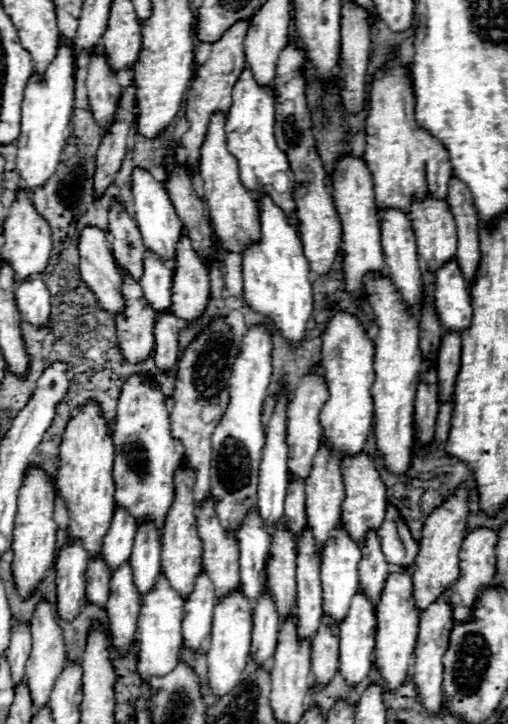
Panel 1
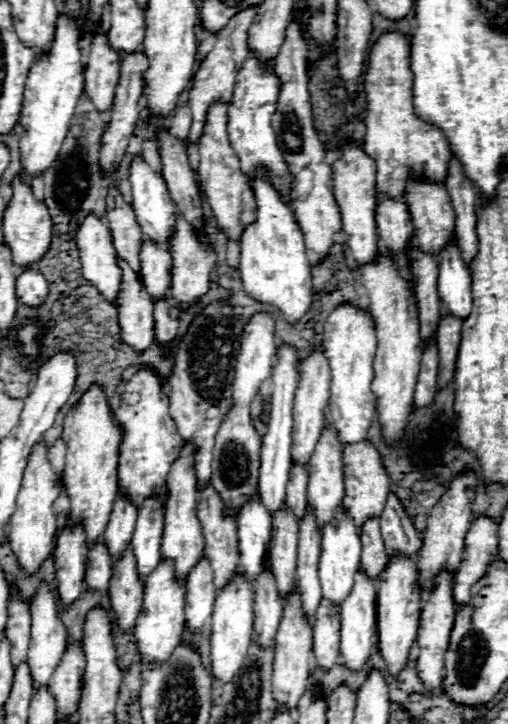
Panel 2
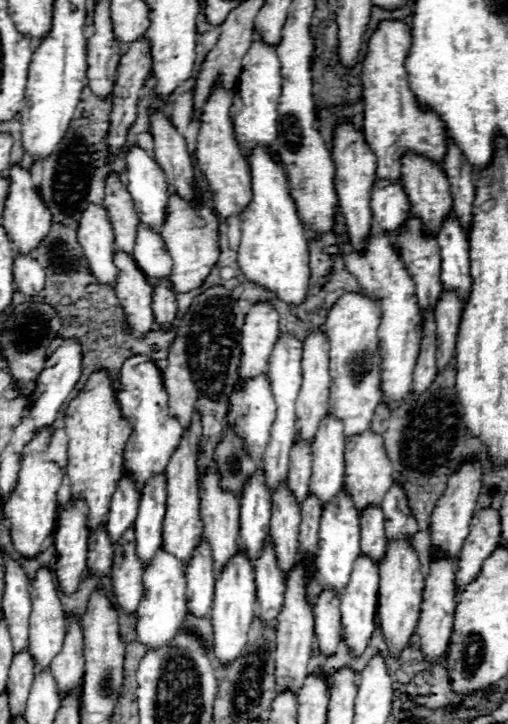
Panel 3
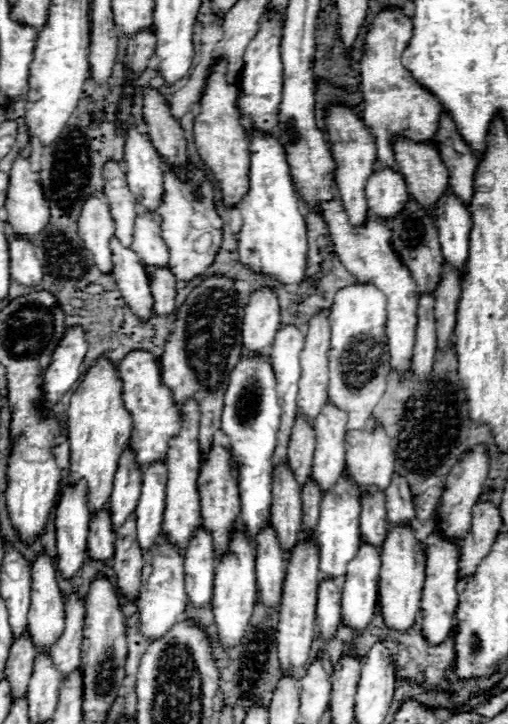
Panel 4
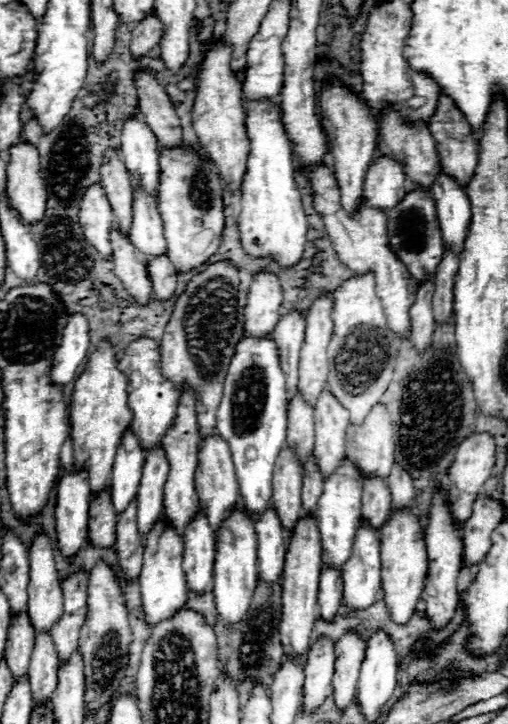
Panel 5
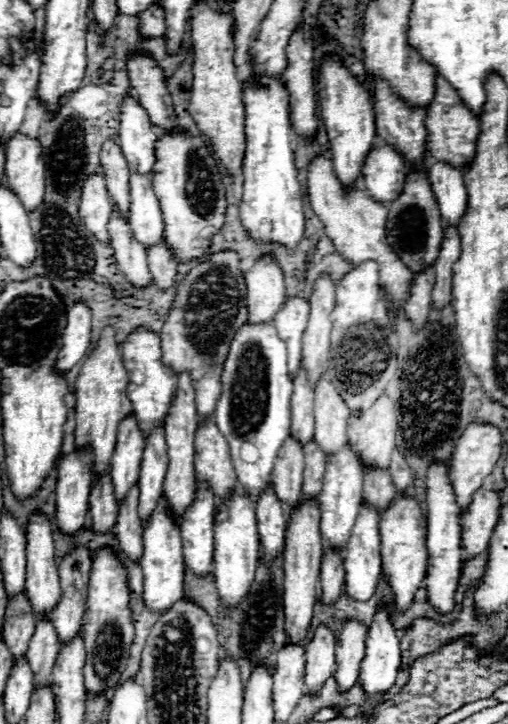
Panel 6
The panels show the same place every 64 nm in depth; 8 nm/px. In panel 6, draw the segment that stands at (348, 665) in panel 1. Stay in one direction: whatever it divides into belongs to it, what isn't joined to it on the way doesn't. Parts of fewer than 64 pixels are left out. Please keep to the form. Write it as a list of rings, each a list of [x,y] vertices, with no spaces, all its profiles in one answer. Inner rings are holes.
[[[364,502],[364,504],[360,506],[358,520],[356,520],[356,524],[354,524],[354,528],[352,528],[352,536],[350,536],[348,546],[346,546],[346,556],[344,556],[344,570],[346,570],[344,582],[346,582],[346,592],[350,592],[350,596],[352,596],[352,598],[358,598],[358,600],[368,600],[368,598],[374,594],[378,576],[380,576],[380,572],[382,572],[378,522],[380,522],[378,510],[376,510],[374,506],[370,506],[370,504]]]

